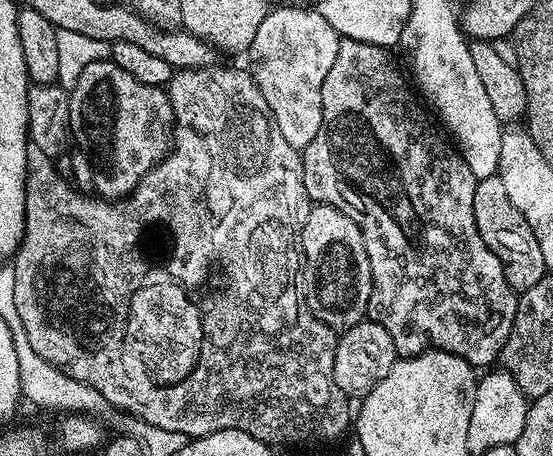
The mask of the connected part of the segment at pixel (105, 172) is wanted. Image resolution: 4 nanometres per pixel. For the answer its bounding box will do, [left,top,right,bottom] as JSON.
[70,59,174,201]

